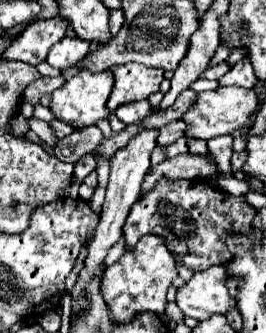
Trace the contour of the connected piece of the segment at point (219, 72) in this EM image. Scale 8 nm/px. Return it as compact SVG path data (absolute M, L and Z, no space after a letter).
M221 61L221 63L217 63L217 65L211 65L211 67L203 73L203 79L221 79L229 69L231 69L229 63L227 63L227 61Z

